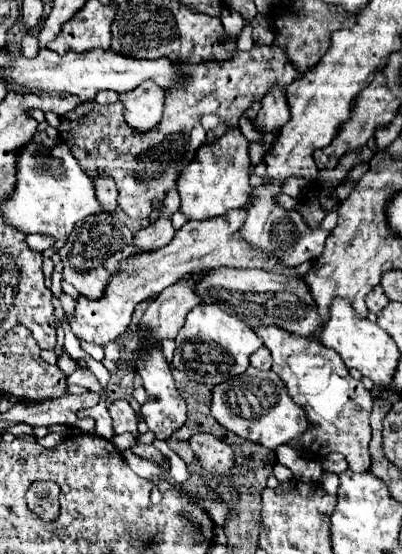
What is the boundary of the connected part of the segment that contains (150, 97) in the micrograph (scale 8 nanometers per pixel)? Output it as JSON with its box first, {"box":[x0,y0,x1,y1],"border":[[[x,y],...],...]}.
{"box":[121,82,163,130],"border":[[[145,82],[135,90],[121,94],[125,104],[125,120],[137,130],[151,130],[157,126],[163,112],[163,90],[155,82]]]}

